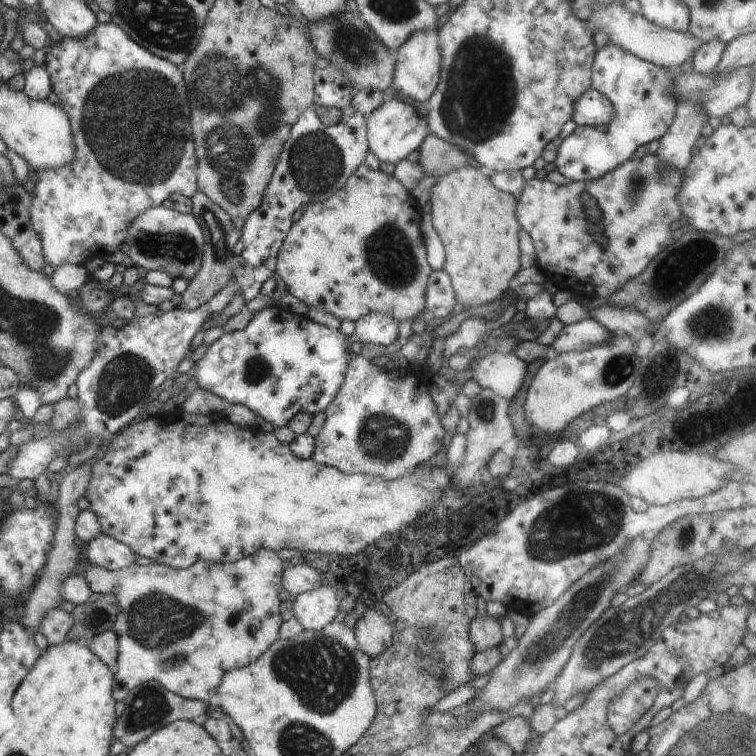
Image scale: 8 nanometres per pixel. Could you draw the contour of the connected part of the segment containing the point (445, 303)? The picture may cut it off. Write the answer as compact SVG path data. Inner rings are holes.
M434 269L427 280L425 310L429 317L443 317L457 306L451 278L443 269Z

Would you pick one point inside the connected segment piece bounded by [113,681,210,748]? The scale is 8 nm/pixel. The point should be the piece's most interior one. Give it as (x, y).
(149, 706)

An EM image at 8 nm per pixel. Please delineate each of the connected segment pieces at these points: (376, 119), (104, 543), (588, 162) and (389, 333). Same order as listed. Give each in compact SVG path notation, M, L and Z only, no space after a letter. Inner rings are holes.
M393 99L382 104L367 116L367 139L369 150L379 160L396 164L414 150L419 150L422 141L430 134L427 117L419 114L408 101Z
M104 533L88 543L86 554L92 565L113 571L126 568L138 556L129 546Z
M608 42L595 52L591 68L591 88L605 96L613 104L616 112L608 124L599 127L577 125L574 132L560 143L554 164L557 171L569 181L597 179L617 169L618 165L630 159L638 146L648 145L652 140L659 139L668 130L675 117L677 100L671 95L673 76L669 69L642 60L617 44Z
M368 313L355 322L359 341L387 347L398 338L398 321L392 315Z

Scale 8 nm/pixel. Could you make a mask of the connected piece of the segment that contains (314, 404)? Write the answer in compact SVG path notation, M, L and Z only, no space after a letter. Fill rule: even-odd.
M277 303L257 313L241 331L222 334L208 348L205 356L194 364L197 386L222 397L228 404L244 404L254 414L272 422L275 427L286 426L298 412L315 415L324 412L334 400L349 367L350 343L340 329L320 325L308 316L293 313Z

